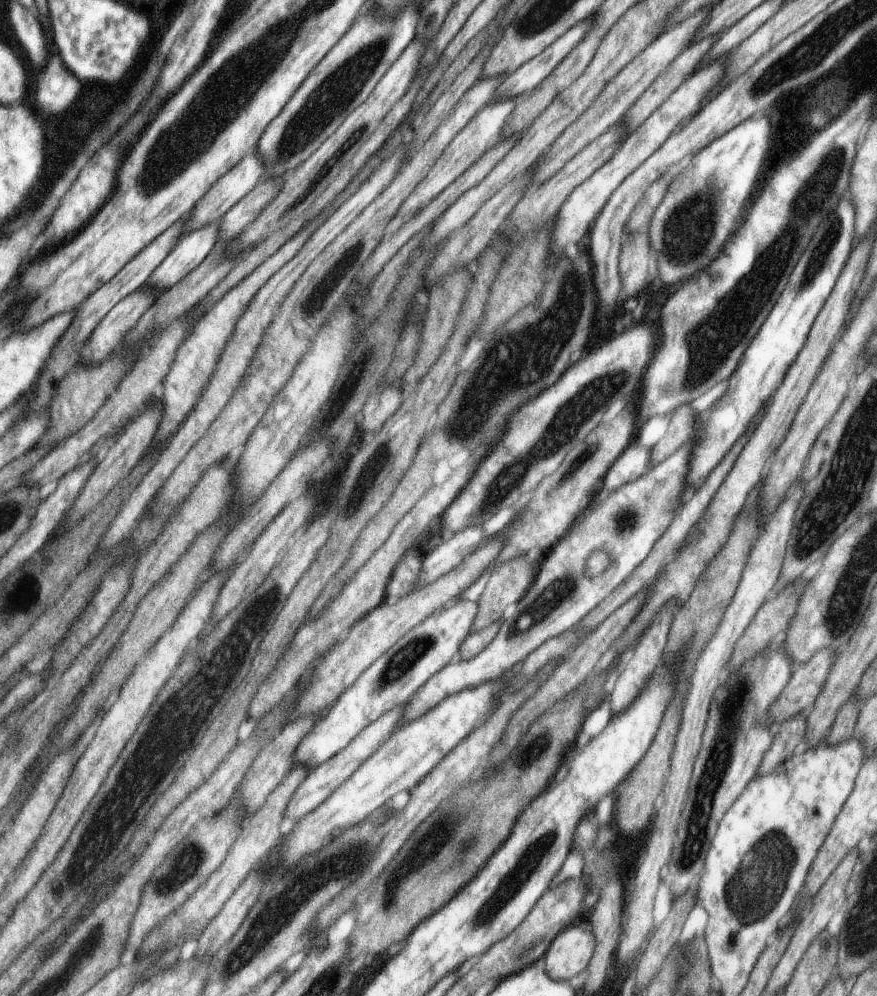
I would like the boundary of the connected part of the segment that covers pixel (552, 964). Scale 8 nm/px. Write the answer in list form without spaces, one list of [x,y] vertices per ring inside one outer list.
[[[571,925],[554,938],[543,958],[552,980],[573,980],[584,977],[594,955],[594,936]]]

